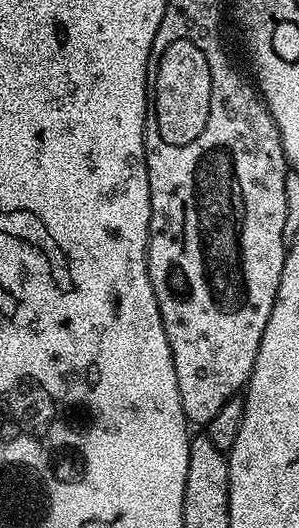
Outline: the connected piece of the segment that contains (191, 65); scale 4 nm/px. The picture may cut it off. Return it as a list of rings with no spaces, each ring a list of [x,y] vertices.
[[[181,37],[169,45],[151,51],[147,62],[147,86],[149,88],[149,110],[155,114],[161,129],[161,141],[187,143],[193,139],[205,123],[209,123],[213,103],[213,69],[203,53],[203,45]]]

